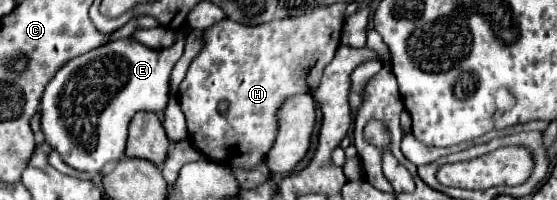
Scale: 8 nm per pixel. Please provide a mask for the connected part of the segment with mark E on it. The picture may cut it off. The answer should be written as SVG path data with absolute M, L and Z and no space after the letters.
M186 30L176 31L176 37L177 41L174 45L162 48L162 50L146 48L144 44L130 40L130 38L110 40L108 44L94 48L94 50L66 62L56 72L52 82L46 86L44 96L42 96L42 104L40 104L40 118L42 118L40 124L42 124L46 144L52 150L58 150L60 158L78 172L98 174L106 164L116 162L124 154L130 118L138 110L160 112L168 104L168 78L170 78L174 64L184 53Z

